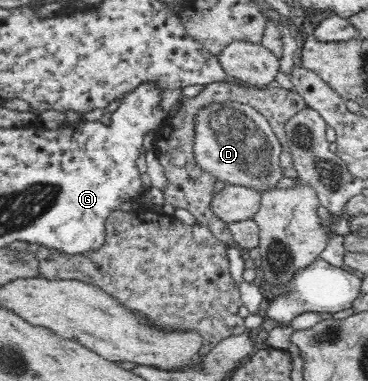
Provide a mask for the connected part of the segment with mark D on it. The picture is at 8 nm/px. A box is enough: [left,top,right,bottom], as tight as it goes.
[194,101,282,194]

